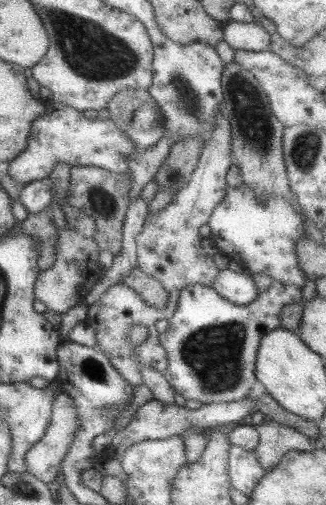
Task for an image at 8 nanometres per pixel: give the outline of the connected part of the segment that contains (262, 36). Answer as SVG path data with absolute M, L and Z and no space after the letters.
M228 20L223 29L223 40L234 50L264 51L271 43L271 37L260 24L240 23Z

